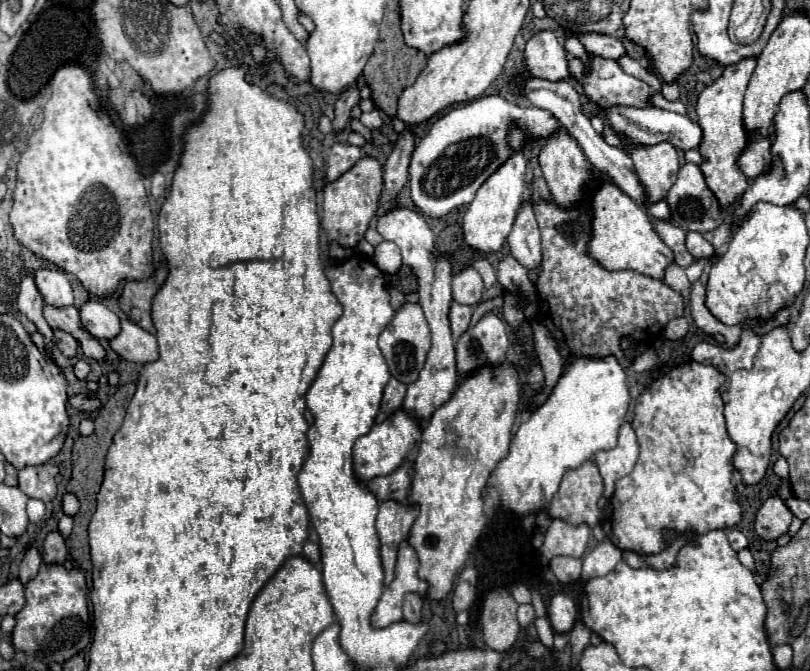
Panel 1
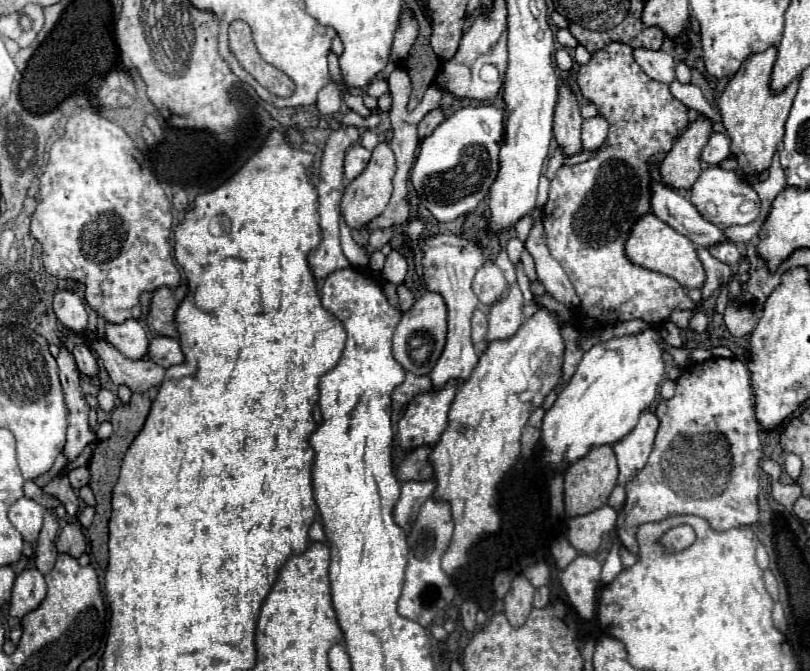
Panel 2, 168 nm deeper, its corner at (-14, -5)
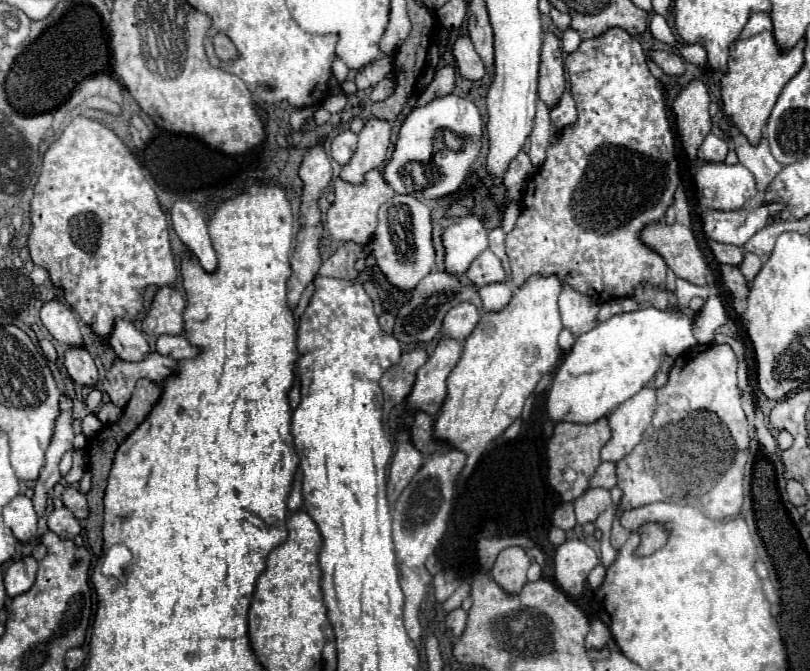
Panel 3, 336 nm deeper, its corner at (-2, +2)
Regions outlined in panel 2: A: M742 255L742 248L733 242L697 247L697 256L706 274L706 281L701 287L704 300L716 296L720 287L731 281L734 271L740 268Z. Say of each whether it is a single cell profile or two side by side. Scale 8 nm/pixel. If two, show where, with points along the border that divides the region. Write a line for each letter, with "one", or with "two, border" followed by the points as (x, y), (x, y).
A: two, border (707, 247), (715, 257), (727, 263), (734, 270)

